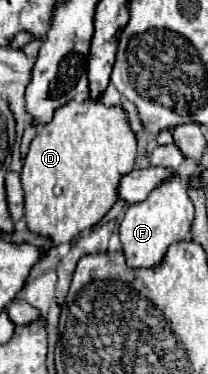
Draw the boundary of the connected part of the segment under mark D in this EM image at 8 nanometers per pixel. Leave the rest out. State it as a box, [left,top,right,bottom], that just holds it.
[21,99,137,245]

